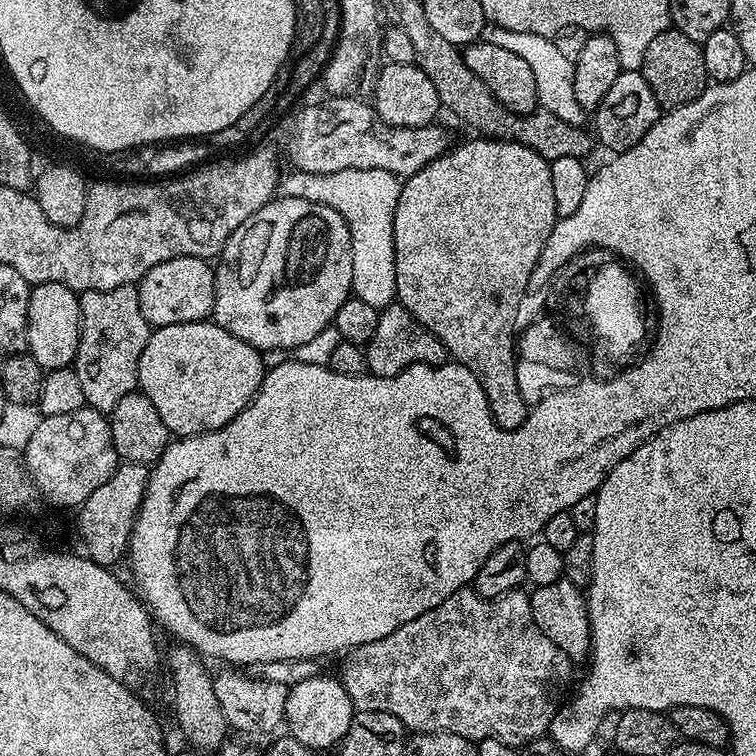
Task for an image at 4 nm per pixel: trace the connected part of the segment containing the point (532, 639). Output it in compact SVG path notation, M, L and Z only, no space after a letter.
M465 586L454 594L450 594L450 598L446 598L446 602L442 602L438 606L426 610L426 614L414 618L414 622L406 622L406 626L398 626L398 630L394 630L394 634L386 634L386 638L378 638L374 642L351 649L343 657L343 660L345 659L344 669L338 672L338 679L344 685L346 694L350 694L353 709L356 712L394 714L394 718L398 718L398 722L402 722L405 729L416 734L449 732L473 742L479 742L486 738L498 738L513 746L523 746L529 744L531 740L541 739L548 731L553 714L559 710L569 691L568 679L572 676L574 661L566 654L562 654L562 650L558 650L558 646L554 646L554 642L550 642L550 638L546 638L546 634L542 634L542 630L538 630L538 622L534 622L529 593L522 591L513 590L502 596L488 599L480 596L475 587Z

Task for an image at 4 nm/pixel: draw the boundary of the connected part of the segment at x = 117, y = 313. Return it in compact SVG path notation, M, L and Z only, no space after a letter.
M131 284L79 293L80 341L74 367L85 405L105 414L111 414L126 394L138 388L138 362L150 335L150 325L138 302L139 293L139 287Z

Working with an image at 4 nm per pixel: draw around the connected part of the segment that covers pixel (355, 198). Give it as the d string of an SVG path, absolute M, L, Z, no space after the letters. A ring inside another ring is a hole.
M338 170L334 174L310 174L309 172L293 171L292 176L285 175L281 179L278 189L280 196L297 196L303 200L313 200L315 204L325 204L334 209L338 214L342 214L342 218L348 223L350 230L350 238L352 239L352 265L354 266L354 274L352 275L352 291L355 299L362 302L370 302L370 306L378 309L385 309L389 304L396 300L396 275L394 274L394 206L398 206L398 194L402 183L401 177L390 174L386 170Z

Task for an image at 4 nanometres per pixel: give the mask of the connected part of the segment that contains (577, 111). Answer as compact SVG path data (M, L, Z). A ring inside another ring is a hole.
M489 23L484 29L482 40L485 44L502 46L505 50L520 55L530 66L530 70L534 70L543 111L562 118L562 122L578 125L585 123L586 110L578 106L578 97L574 95L574 62L560 53L553 37L522 34L518 30L506 30L498 27L497 24Z

